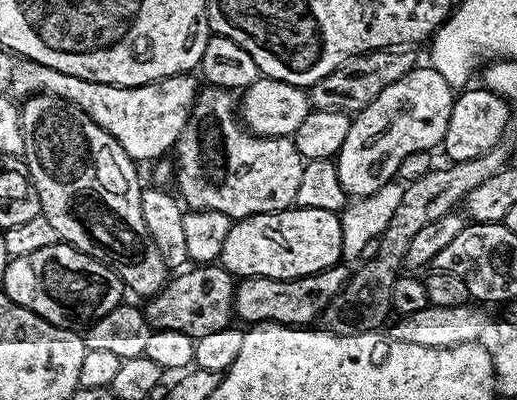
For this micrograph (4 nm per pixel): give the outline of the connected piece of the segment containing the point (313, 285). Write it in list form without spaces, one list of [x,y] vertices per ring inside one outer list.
[[[346,264],[330,265],[319,273],[297,279],[269,279],[268,277],[245,277],[235,287],[234,316],[248,321],[255,327],[260,323],[307,327],[318,322],[325,307],[343,290],[349,276]]]

